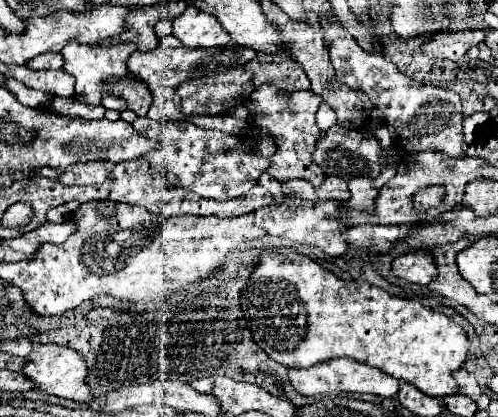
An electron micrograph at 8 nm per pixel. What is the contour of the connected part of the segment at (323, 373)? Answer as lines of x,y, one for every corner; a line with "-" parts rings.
338,357
338,359
324,361
324,363
318,363
314,367
308,367
308,369
290,371
288,379
290,379
292,387
300,395
306,395
306,397
322,395
322,393
342,393
342,391
348,391
348,393
372,393
372,395
380,395
380,397
394,397
396,391
400,389
398,379
390,377
388,373
384,373
384,371
380,371
376,367
358,363
358,361
348,359
348,357

